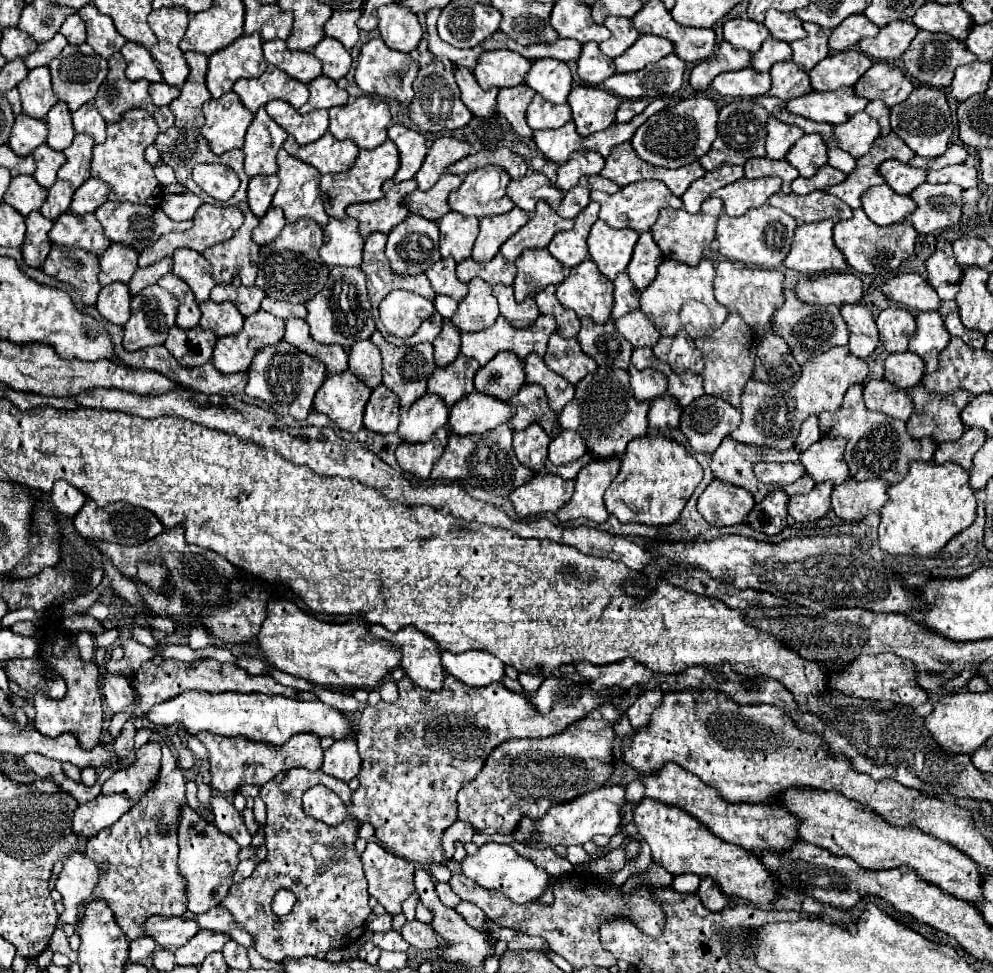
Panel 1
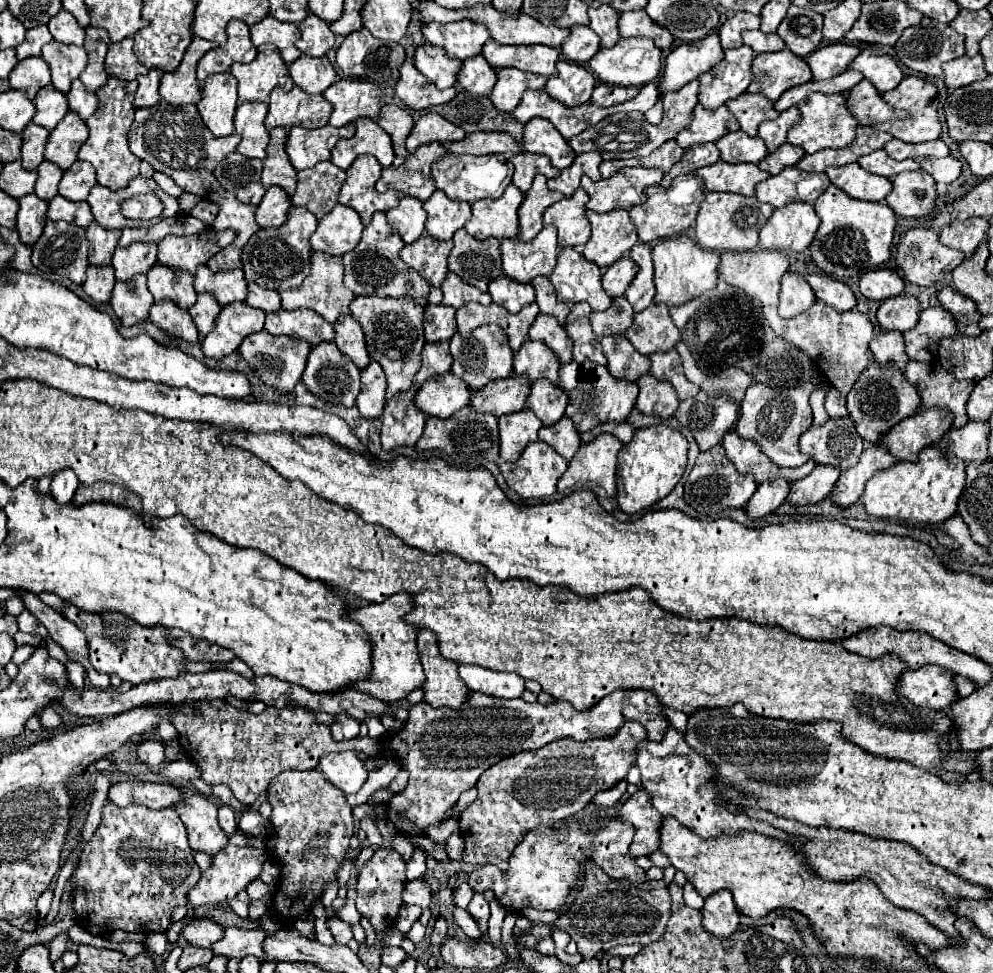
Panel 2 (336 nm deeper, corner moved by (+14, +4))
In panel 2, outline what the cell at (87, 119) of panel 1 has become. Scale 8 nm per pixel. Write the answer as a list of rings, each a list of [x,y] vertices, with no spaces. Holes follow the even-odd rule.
[[[73,80],[67,98],[69,98],[69,108],[77,112],[83,120],[87,120],[97,110],[97,96],[89,92],[81,80]]]

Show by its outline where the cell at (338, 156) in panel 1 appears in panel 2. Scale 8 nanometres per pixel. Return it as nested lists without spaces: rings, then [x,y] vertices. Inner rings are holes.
[[[327,124],[319,130],[307,130],[307,128],[295,126],[289,130],[287,154],[295,170],[313,168],[317,162],[331,158],[331,150],[337,144],[337,140],[351,138],[353,134],[355,134],[353,124],[341,126],[341,128],[333,128]]]

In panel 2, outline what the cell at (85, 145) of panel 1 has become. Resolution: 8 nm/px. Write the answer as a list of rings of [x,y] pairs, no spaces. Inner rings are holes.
[[[67,112],[63,120],[51,130],[47,146],[45,146],[45,160],[55,162],[59,168],[67,170],[75,160],[81,144],[89,138],[89,128],[85,120],[79,118],[75,112]]]

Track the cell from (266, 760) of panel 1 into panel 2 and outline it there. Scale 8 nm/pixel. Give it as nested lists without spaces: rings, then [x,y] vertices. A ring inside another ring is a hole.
[[[195,700],[185,704],[193,704],[195,712],[177,712],[177,708],[169,712],[169,720],[179,732],[181,750],[201,768],[207,784],[229,786],[233,796],[243,804],[253,804],[277,774],[287,770],[313,770],[329,752],[353,750],[377,756],[381,748],[379,740],[369,736],[349,742],[331,740],[329,726],[315,722],[315,710],[301,706],[267,706],[261,714],[253,714],[249,710],[237,710],[225,700]]]

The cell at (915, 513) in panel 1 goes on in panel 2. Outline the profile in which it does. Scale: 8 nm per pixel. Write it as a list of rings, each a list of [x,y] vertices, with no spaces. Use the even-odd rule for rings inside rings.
[[[927,446],[919,452],[917,462],[897,462],[887,470],[869,478],[863,492],[867,514],[875,518],[899,518],[925,524],[949,520],[957,510],[957,500],[965,486],[965,462],[951,462],[937,446]]]

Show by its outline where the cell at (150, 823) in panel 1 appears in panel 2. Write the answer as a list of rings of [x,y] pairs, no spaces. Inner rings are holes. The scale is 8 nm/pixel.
[[[107,800],[101,812],[101,824],[95,836],[85,844],[77,874],[71,880],[73,904],[75,912],[79,914],[77,924],[95,936],[105,936],[113,930],[145,932],[145,934],[165,932],[173,924],[173,910],[177,906],[187,904],[187,894],[197,884],[199,878],[201,870],[195,864],[193,850],[189,848],[185,824],[181,822],[179,814],[173,808],[151,810],[137,802],[119,808],[111,800]]]

